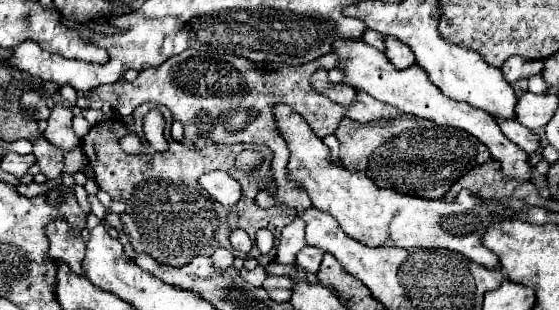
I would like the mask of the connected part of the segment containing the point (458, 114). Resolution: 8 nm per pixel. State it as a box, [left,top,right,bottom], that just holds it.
[332,36,530,180]

